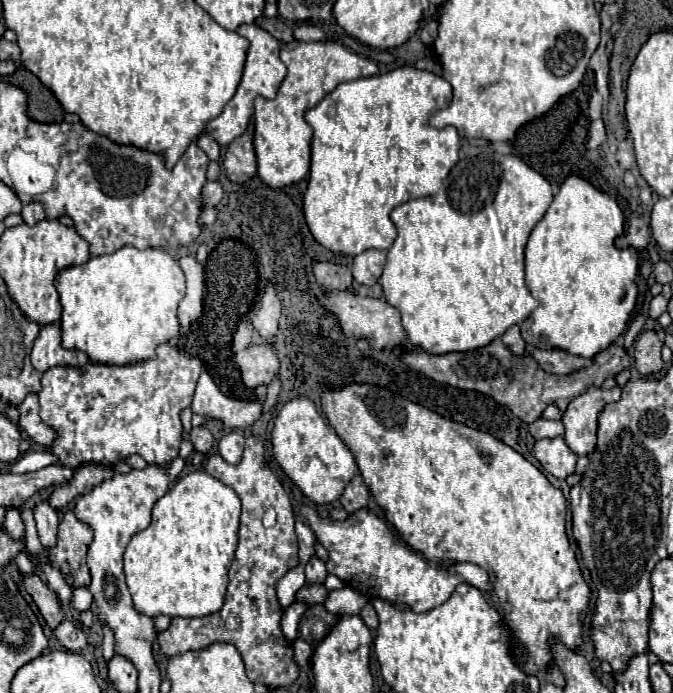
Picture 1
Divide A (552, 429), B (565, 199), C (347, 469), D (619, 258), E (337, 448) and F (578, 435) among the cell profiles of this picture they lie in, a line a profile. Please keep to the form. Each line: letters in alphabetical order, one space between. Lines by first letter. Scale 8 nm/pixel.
A
B D
C E
F

